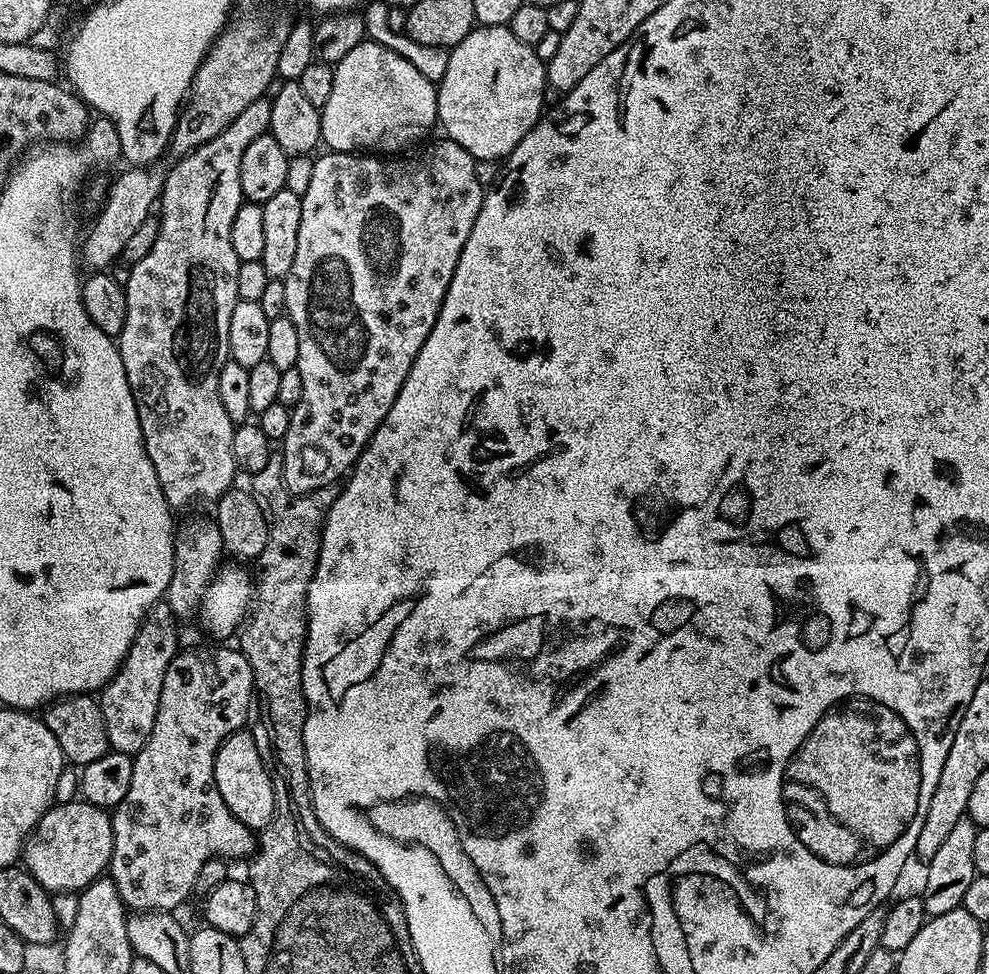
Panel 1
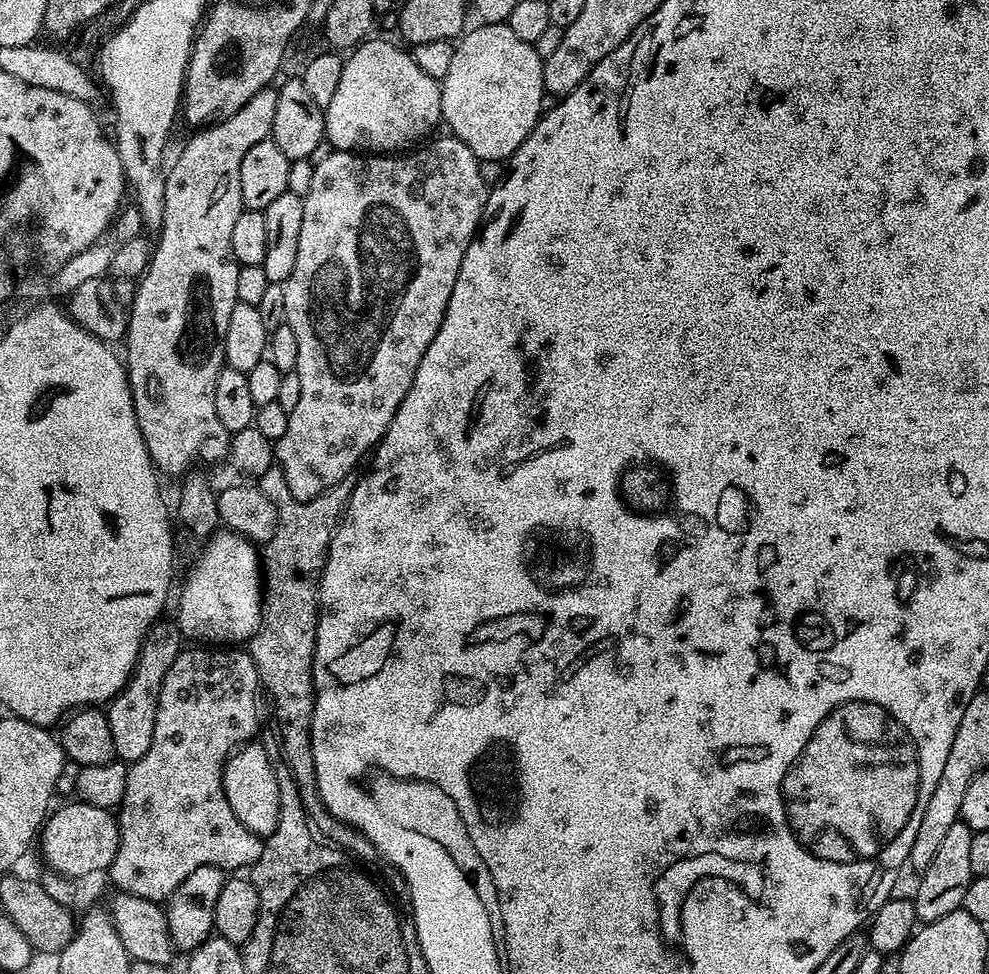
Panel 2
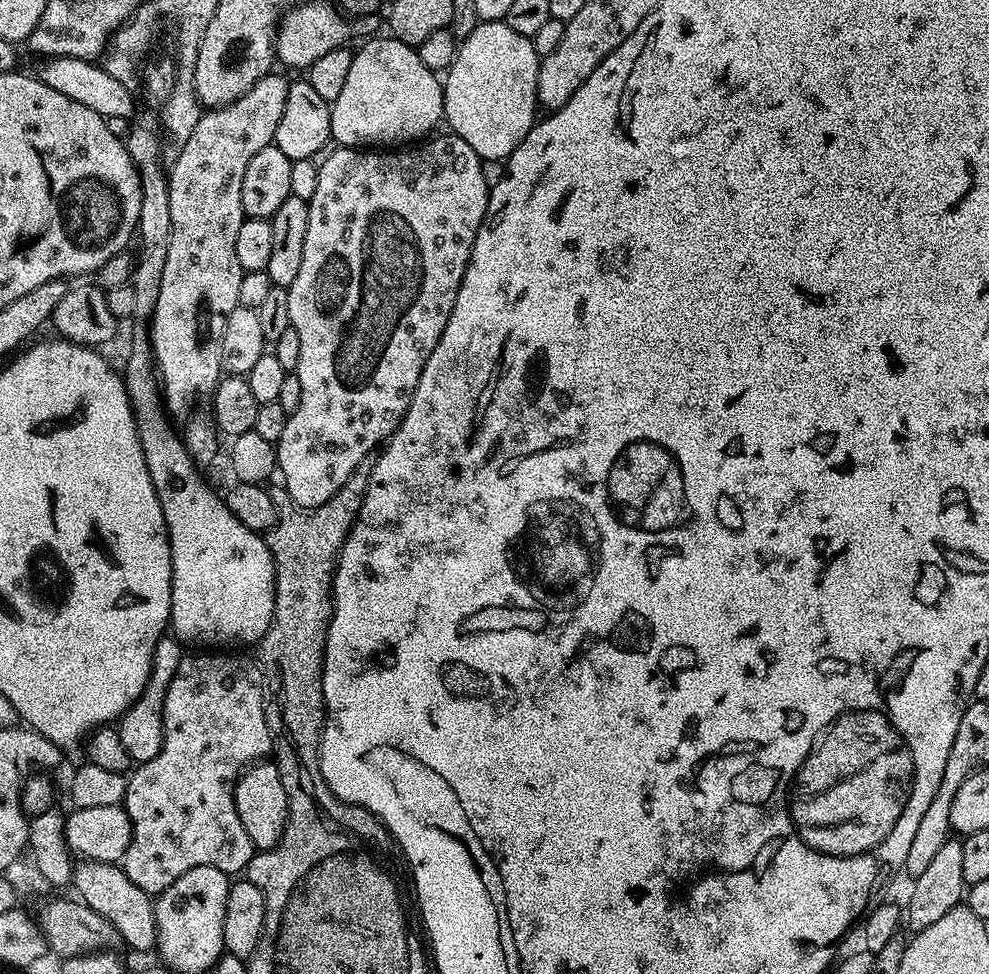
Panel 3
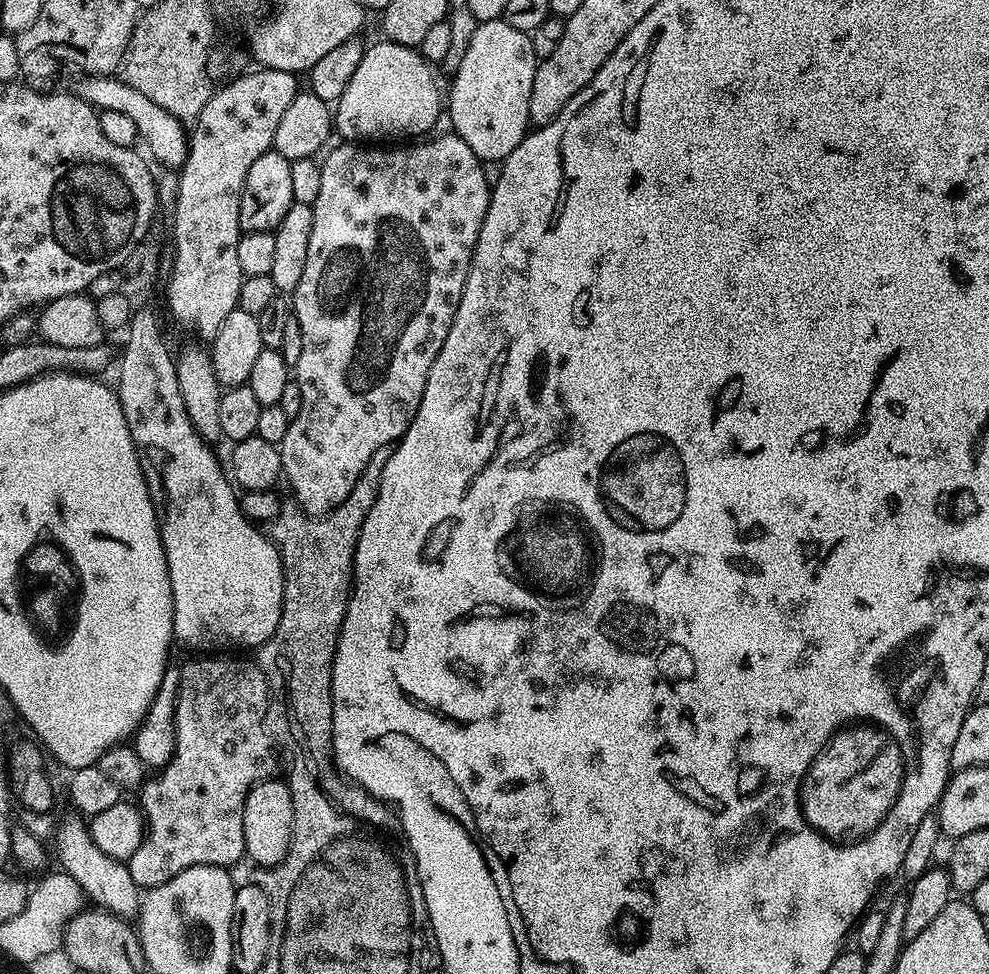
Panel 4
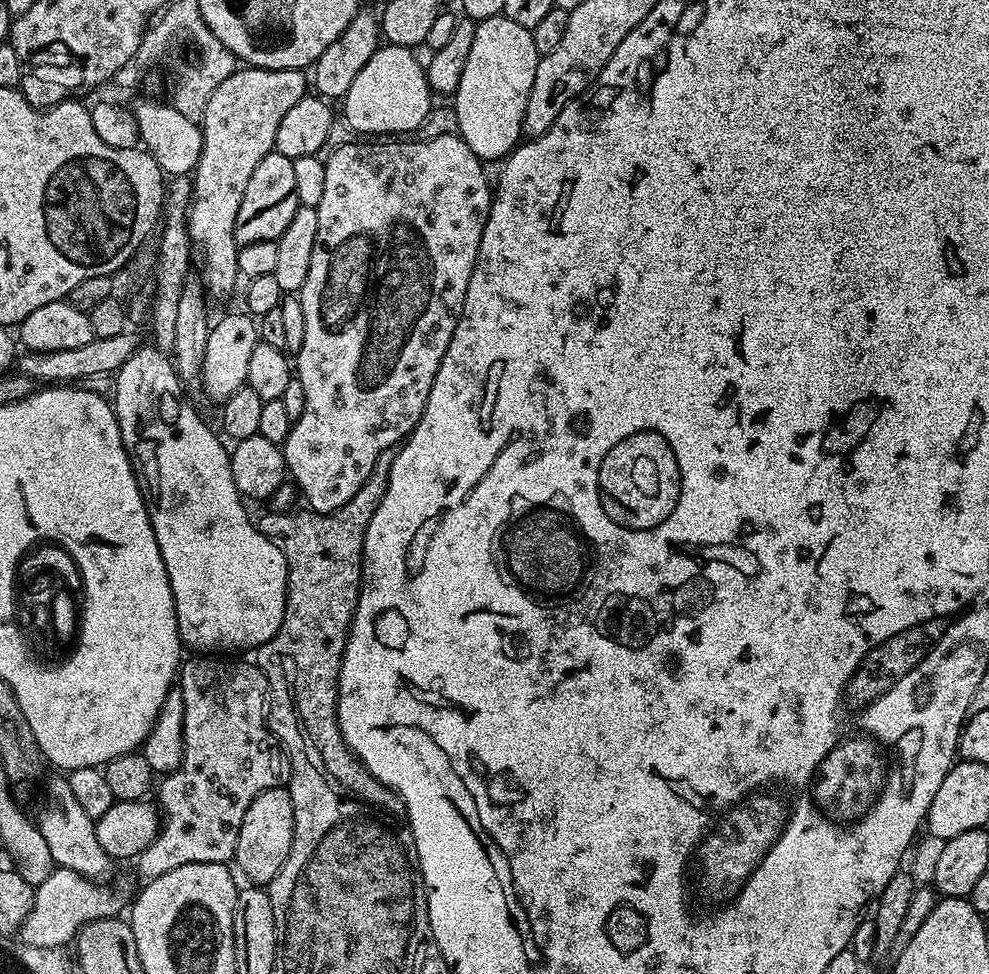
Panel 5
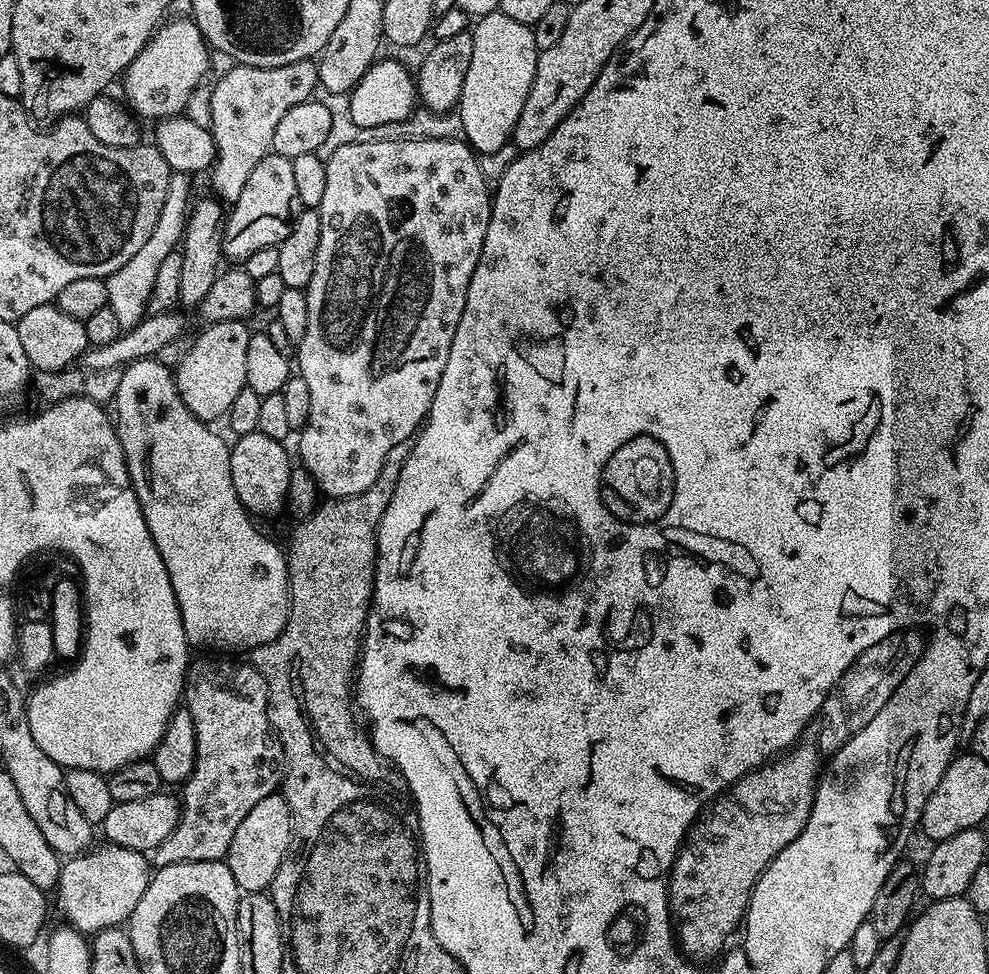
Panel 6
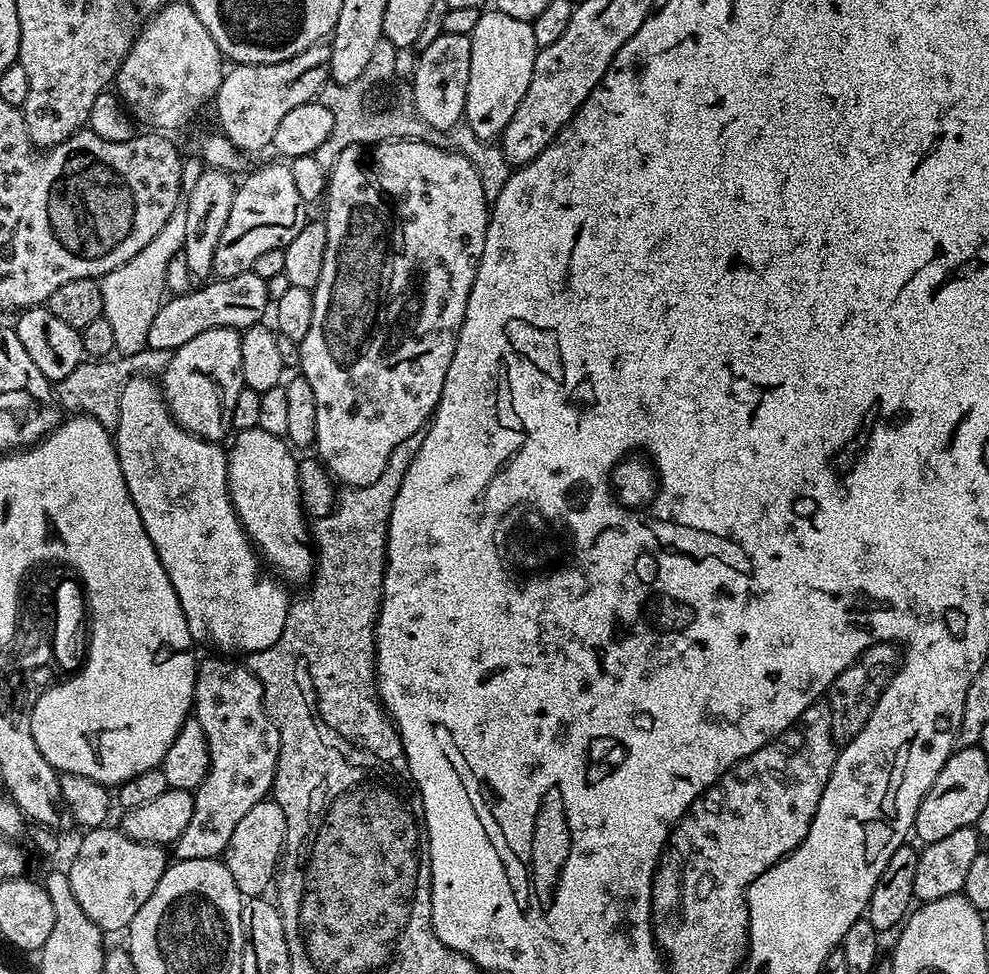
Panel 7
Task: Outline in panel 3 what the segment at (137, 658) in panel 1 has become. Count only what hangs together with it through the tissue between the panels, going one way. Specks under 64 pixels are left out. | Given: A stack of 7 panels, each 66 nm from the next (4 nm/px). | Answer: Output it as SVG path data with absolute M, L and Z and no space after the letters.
M165 634L156 644L150 678L142 690L142 694L124 712L118 721L122 746L126 746L126 754L129 761L136 764L145 764L153 760L162 750L162 738L164 737L164 703L166 702L166 690L170 690L170 682L178 670L178 662L186 655L175 635Z

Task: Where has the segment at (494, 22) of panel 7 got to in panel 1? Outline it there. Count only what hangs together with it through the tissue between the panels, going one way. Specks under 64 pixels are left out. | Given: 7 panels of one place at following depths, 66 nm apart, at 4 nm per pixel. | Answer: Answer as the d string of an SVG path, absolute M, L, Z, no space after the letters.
M505 25L490 26L485 28L477 26L473 28L470 34L466 34L466 38L462 38L462 42L458 42L458 46L454 46L448 53L448 61L446 62L446 74L439 80L436 90L436 118L439 127L444 127L443 135L449 140L458 142L458 146L462 146L462 150L466 150L476 160L494 160L503 161L518 146L518 142L522 142L522 138L526 138L526 134L530 134L530 130L540 121L542 113L545 111L544 104L544 88L546 89L546 64L545 61L538 58L535 47L526 42L522 42L519 38L514 38L514 34Z

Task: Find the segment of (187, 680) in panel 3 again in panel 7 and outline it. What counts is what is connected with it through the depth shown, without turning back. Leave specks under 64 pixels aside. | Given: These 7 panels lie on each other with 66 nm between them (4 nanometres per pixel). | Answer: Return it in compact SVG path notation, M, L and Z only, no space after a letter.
M212 654L209 660L201 659L196 665L196 685L194 686L194 718L202 726L206 734L206 742L210 750L210 766L206 778L194 790L194 814L186 830L182 830L182 838L174 845L176 860L215 860L223 857L230 837L234 835L238 822L253 806L258 806L271 793L274 774L278 766L280 753L280 735L274 722L264 709L264 691L260 680L247 663L235 664L235 659L225 658L220 654Z

